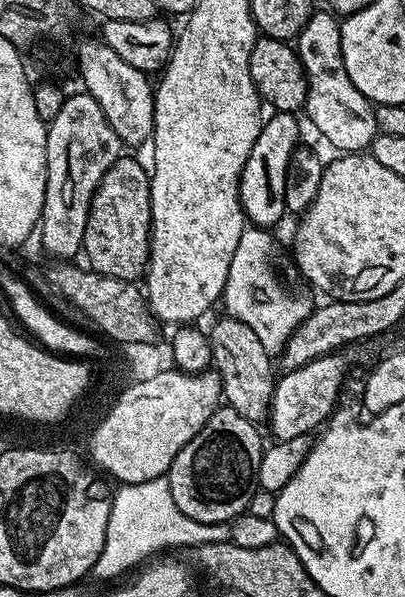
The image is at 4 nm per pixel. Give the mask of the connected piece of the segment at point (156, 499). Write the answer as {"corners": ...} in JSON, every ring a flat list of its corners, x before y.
{"corners":[[167,477,145,481,140,485,124,484,118,489,111,501,104,548,101,549,101,556,94,562,93,577,112,580,158,550,182,546,197,548,204,543,226,542,230,539,229,523,204,524,193,520,192,517,184,516,172,497]]}

